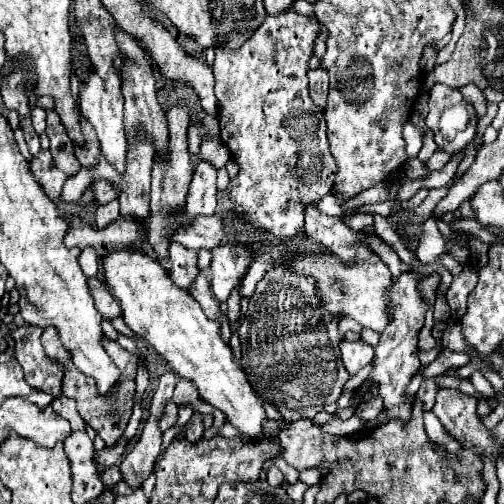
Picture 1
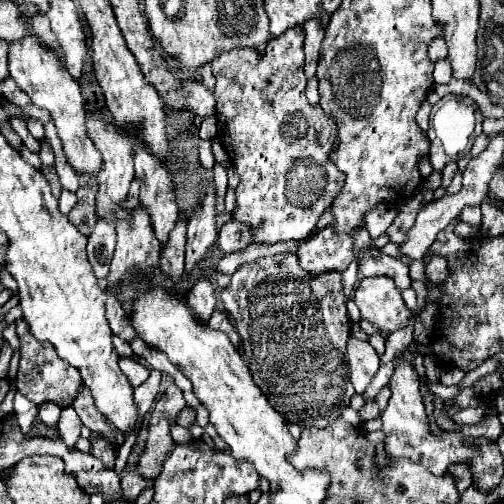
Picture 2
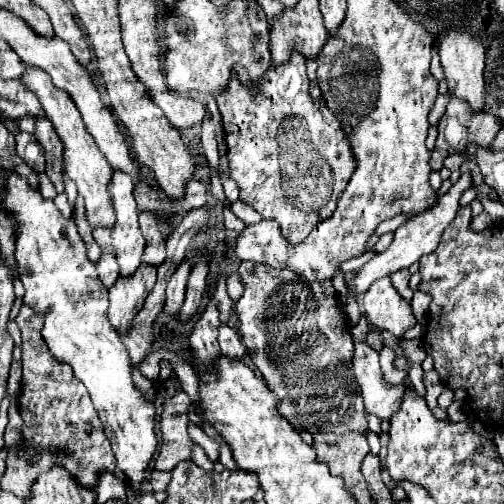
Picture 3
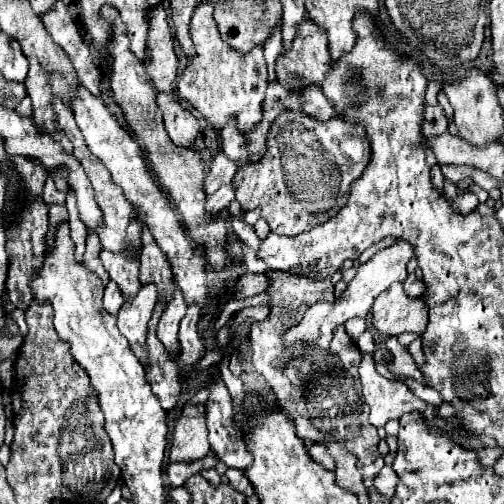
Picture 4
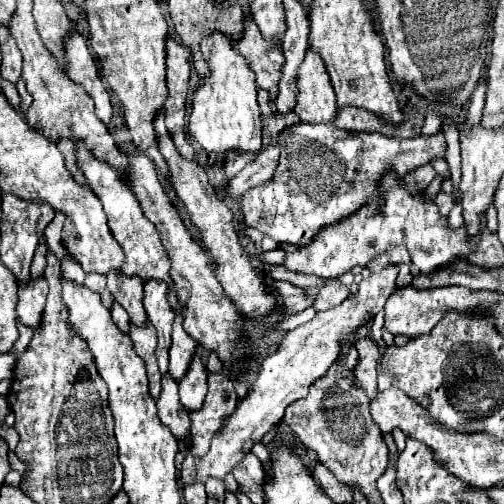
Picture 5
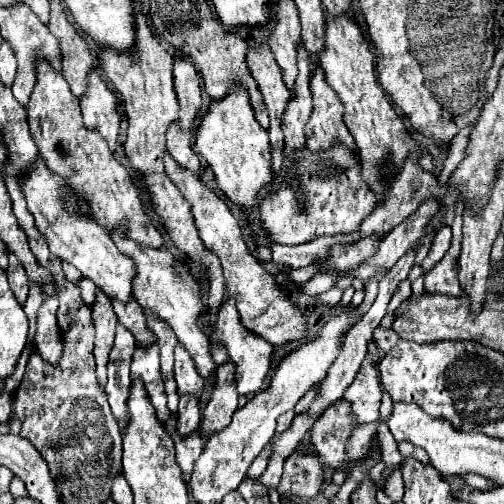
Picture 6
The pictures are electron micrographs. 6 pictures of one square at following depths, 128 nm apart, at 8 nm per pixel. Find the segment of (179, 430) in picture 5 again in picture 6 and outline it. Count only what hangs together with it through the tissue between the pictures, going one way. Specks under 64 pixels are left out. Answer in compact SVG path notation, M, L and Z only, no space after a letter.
M170 416L168 424L166 424L166 430L168 430L168 434L172 436L172 440L176 444L176 462L180 466L180 470L182 470L182 480L188 484L190 478L192 478L194 462L202 454L206 440L200 438L196 432L192 436L188 436L188 438L180 438L178 432L176 432L176 416Z

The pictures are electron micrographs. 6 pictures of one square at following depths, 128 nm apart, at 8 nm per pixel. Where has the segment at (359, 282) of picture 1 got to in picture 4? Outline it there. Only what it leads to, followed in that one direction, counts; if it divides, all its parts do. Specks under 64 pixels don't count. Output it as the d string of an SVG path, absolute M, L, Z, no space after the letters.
M392 284L388 292L382 292L372 306L372 324L386 336L398 336L402 332L424 334L428 324L428 306L424 298L406 296L402 284Z

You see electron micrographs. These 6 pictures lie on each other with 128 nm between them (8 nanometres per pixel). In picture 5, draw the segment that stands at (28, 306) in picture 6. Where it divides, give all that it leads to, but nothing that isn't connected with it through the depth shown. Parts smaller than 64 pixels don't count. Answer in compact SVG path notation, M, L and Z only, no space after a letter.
M40 244L40 246L36 248L34 262L32 262L32 266L30 266L30 276L32 276L32 278L40 278L42 272L44 272L44 268L46 268L46 246Z

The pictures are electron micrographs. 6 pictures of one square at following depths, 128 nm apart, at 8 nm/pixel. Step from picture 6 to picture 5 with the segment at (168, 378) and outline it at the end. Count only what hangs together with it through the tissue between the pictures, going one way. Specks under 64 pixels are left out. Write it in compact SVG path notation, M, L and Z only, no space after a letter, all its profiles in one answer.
M144 284L144 308L148 314L150 324L158 332L158 348L156 348L156 360L160 366L160 374L168 374L168 350L172 344L172 322L174 312L168 308L168 296L164 296L164 284Z

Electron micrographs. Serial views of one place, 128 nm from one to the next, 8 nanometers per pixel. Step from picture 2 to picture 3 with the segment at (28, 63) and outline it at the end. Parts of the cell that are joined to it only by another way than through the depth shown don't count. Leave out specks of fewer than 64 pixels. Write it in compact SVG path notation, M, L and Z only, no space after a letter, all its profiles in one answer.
M28 68L22 76L22 82L28 84L28 88L32 88L32 92L36 92L46 118L54 124L58 136L64 142L64 172L68 178L72 178L78 186L80 196L86 200L86 218L88 224L92 228L112 228L116 224L116 214L114 214L114 206L112 206L112 196L108 192L108 184L112 180L112 170L108 168L108 164L104 164L104 156L100 156L100 150L96 148L92 136L88 136L88 132L84 132L84 124L80 120L80 112L76 112L76 104L72 104L72 98L66 96L66 92L60 92L52 80L48 80L48 76L44 76L44 72L36 70L36 68Z

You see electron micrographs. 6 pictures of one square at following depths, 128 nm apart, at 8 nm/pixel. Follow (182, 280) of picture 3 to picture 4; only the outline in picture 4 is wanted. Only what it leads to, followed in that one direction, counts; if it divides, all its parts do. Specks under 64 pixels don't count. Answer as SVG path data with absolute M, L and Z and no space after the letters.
M176 290L176 296L172 298L172 304L164 310L160 322L158 322L158 340L164 344L168 356L174 360L180 354L180 340L178 340L178 326L180 320L186 314L184 298L180 296L180 290Z

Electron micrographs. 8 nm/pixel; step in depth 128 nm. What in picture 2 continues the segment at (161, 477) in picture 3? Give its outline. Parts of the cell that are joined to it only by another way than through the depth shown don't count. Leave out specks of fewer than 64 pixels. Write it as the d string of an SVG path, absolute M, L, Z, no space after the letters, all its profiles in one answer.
M128 470L124 476L122 476L122 490L124 490L124 496L126 498L138 498L146 488L152 488L152 480L150 478L144 478L140 472L136 470Z

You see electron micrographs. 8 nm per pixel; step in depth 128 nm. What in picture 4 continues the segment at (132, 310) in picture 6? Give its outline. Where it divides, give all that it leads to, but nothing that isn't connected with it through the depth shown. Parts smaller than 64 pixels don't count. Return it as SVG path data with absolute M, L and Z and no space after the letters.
M102 250L100 260L104 268L110 274L110 280L118 284L124 300L130 300L136 296L140 290L140 280L138 280L138 260L132 260L132 252L122 252L122 256L116 256L114 252Z

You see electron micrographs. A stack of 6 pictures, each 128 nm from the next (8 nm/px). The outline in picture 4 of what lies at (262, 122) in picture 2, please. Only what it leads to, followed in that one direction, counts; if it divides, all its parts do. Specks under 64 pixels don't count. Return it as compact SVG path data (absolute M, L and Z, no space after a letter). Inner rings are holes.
M284 110L270 128L266 158L260 164L242 164L238 170L236 200L242 210L258 208L272 232L298 236L344 208L350 186L362 176L370 154L370 140L360 124L346 124L340 118L318 122L302 112ZM224 128L224 132L220 134L222 138L222 150L230 160L246 160L246 138L242 132L236 132L236 128Z

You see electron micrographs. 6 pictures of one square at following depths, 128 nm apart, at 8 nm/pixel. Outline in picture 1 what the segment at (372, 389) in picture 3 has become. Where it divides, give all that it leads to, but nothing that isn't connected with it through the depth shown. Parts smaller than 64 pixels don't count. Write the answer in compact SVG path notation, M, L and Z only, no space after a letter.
M344 340L340 344L340 352L342 352L342 360L350 376L354 376L360 368L364 368L366 364L374 360L374 348L368 346L364 340L354 340L354 342Z

